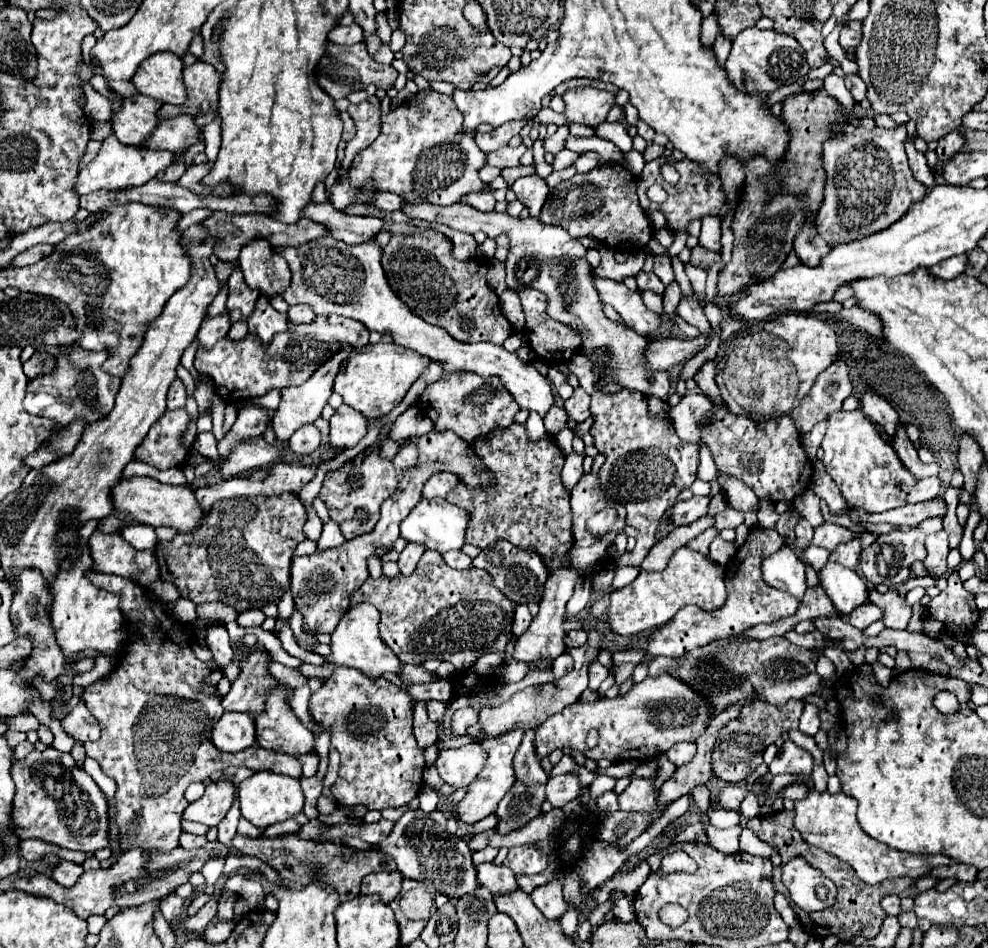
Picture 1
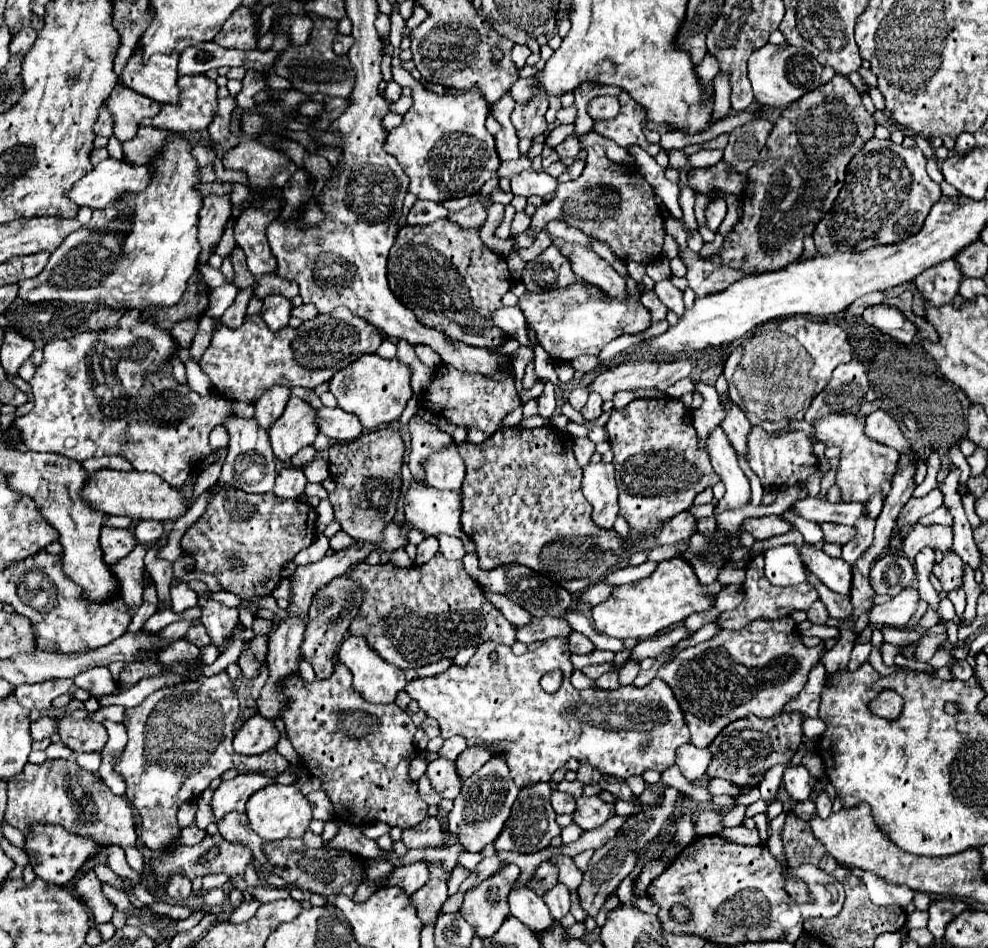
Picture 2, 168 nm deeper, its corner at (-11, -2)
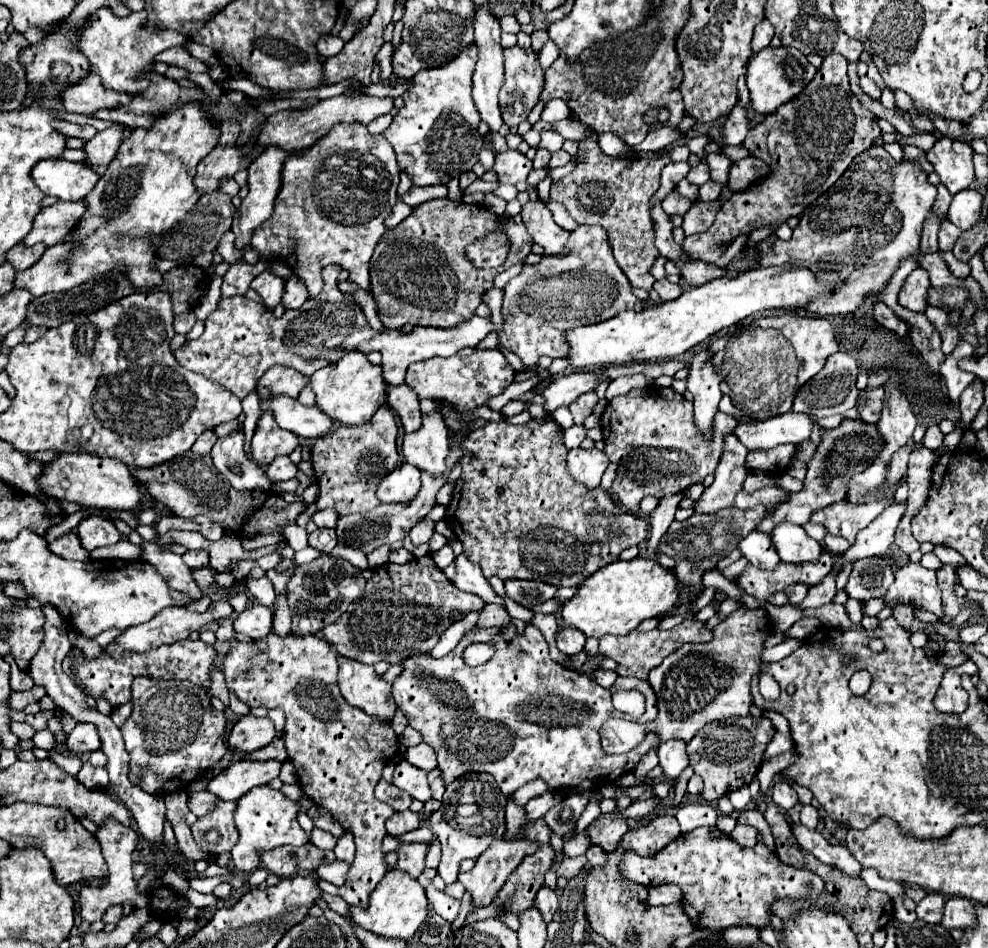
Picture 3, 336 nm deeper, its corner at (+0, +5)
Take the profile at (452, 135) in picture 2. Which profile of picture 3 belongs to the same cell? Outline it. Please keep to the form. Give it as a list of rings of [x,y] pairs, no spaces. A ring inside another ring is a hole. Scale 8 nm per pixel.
[[[470,46],[464,50],[456,60],[438,66],[436,70],[422,70],[414,76],[414,86],[402,96],[404,106],[394,116],[392,124],[386,128],[384,138],[392,144],[398,166],[402,172],[406,172],[414,186],[436,186],[436,184],[448,184],[450,174],[452,178],[460,178],[460,174],[472,170],[472,166],[478,162],[478,154],[484,146],[482,136],[478,134],[478,114],[472,102],[472,70],[476,66],[476,46]]]

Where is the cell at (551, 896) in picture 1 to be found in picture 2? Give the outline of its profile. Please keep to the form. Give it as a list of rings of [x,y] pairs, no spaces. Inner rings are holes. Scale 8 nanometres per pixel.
[[[555,885],[543,895],[543,901],[547,903],[551,915],[555,919],[561,919],[569,913],[569,889],[565,885]]]

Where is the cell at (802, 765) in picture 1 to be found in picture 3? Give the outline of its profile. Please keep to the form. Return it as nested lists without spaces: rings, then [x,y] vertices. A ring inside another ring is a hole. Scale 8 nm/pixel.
[[[778,780],[778,782],[774,784],[772,800],[774,800],[780,808],[790,810],[790,808],[798,802],[798,796],[796,796],[796,792],[792,790],[792,786],[790,786],[788,780]]]

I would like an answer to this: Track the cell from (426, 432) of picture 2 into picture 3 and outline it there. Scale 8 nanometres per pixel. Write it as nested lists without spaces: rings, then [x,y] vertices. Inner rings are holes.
[[[388,386],[388,406],[394,408],[394,412],[400,416],[400,422],[404,426],[406,434],[416,432],[422,426],[422,412],[420,412],[420,400],[408,386]]]

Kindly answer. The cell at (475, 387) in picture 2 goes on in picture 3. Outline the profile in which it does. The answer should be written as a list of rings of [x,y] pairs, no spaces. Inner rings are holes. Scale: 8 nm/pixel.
[[[476,350],[472,356],[448,356],[416,362],[408,368],[406,382],[418,394],[420,400],[442,400],[460,412],[472,412],[478,406],[488,404],[494,396],[502,394],[514,382],[514,368],[508,364],[500,350]]]

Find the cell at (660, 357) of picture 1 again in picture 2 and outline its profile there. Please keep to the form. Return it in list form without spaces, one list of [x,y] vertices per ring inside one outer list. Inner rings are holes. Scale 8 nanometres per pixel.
[[[679,359],[671,363],[655,361],[627,361],[623,365],[601,371],[587,389],[599,393],[603,401],[611,401],[617,391],[635,391],[635,389],[657,389],[667,391],[669,385],[687,377],[691,373],[691,361]]]

